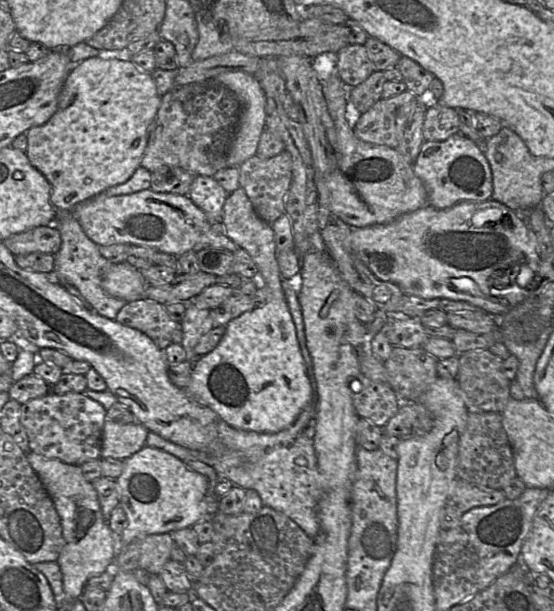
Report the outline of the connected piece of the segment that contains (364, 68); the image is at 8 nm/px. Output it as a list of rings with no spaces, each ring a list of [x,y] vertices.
[[[349,44],[338,52],[336,74],[348,86],[364,82],[375,71],[364,45]]]

